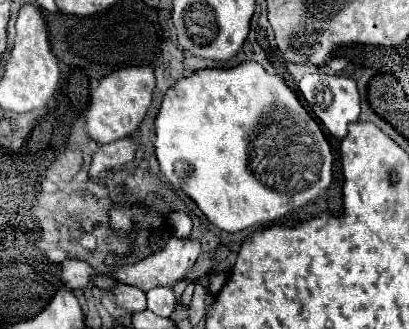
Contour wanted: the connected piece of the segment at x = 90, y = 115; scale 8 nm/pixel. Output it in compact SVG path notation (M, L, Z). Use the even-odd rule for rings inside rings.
M149 66L125 68L105 76L99 82L99 88L93 92L89 110L85 114L87 132L91 134L91 138L101 144L109 144L109 142L131 136L139 128L139 124L143 122L151 106L153 90L155 90L155 74L153 74L153 68Z

